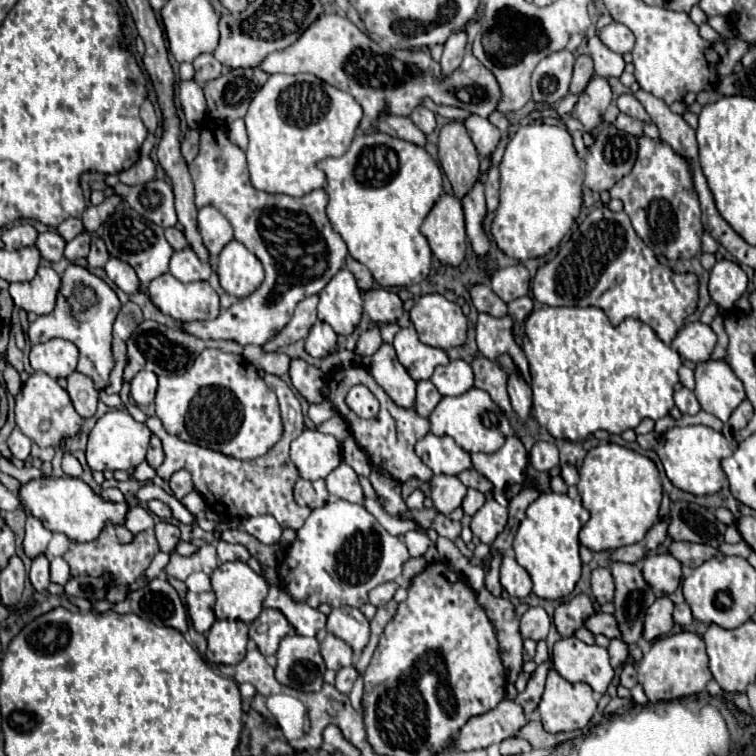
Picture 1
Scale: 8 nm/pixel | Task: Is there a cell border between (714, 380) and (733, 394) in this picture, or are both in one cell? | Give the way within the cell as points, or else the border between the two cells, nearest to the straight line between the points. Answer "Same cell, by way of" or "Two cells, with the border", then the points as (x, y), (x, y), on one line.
Same cell, by way of (718, 394)

